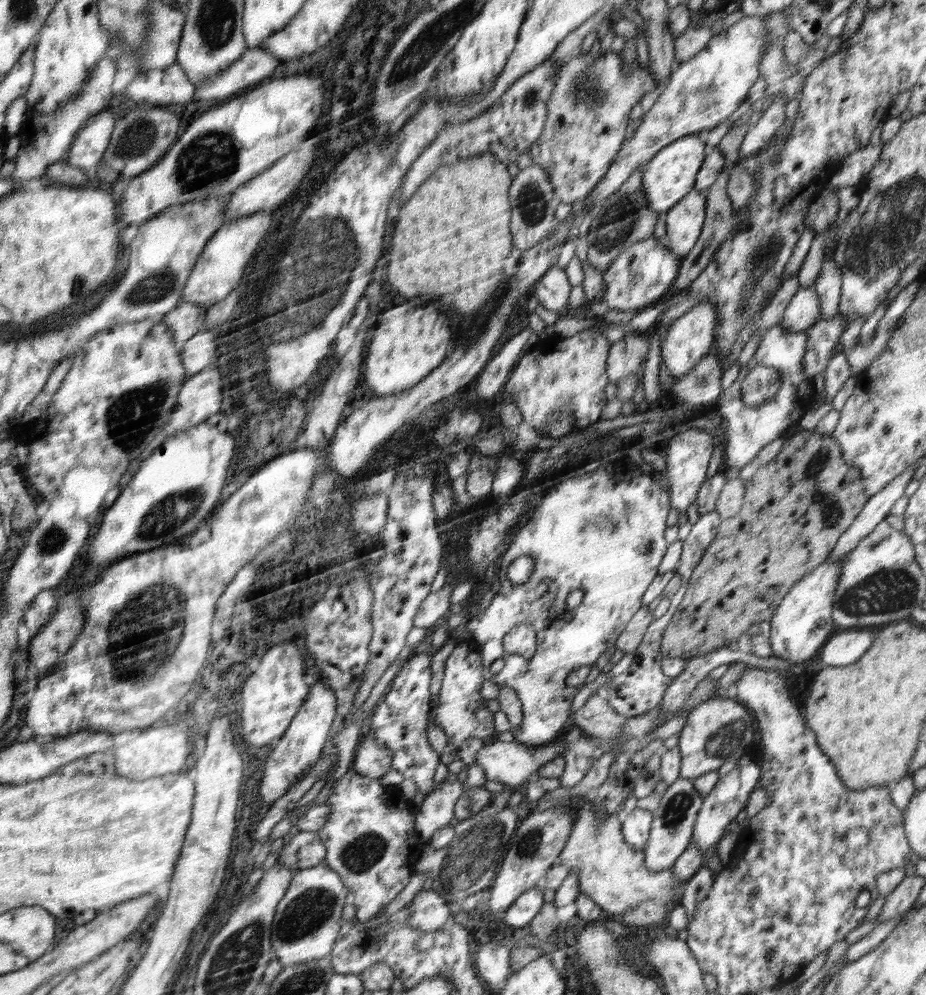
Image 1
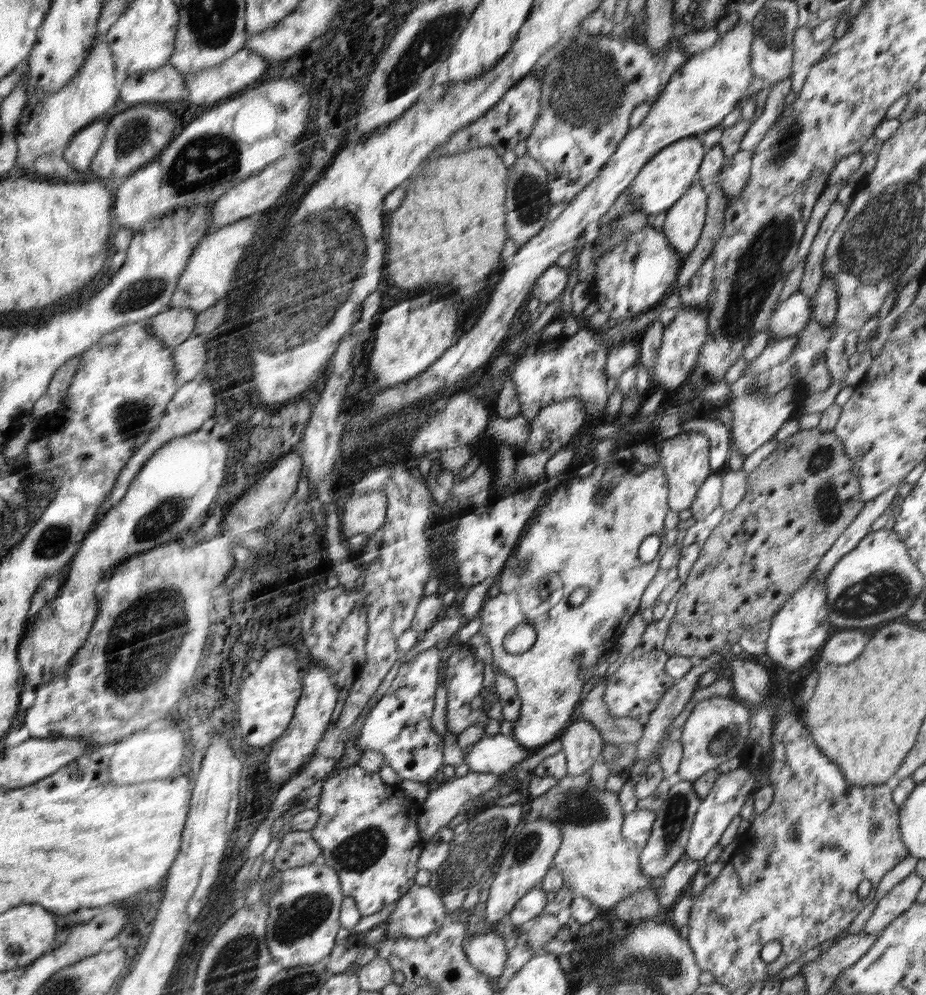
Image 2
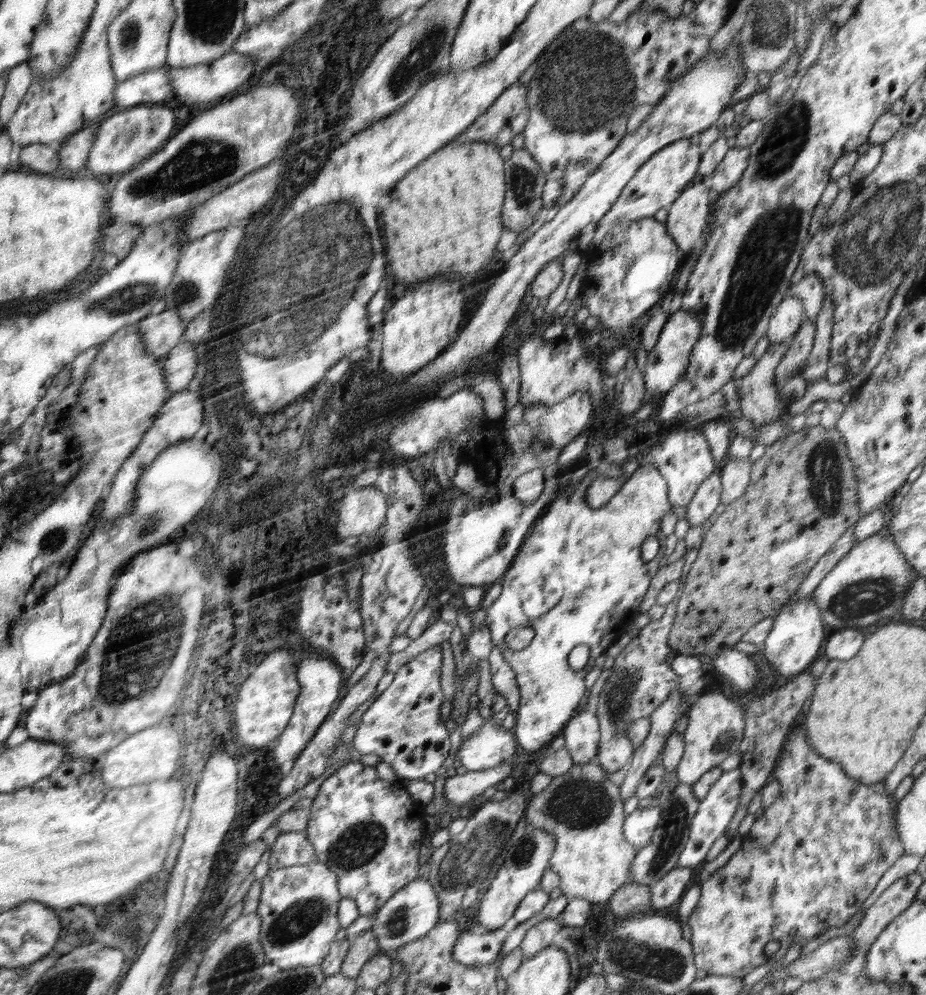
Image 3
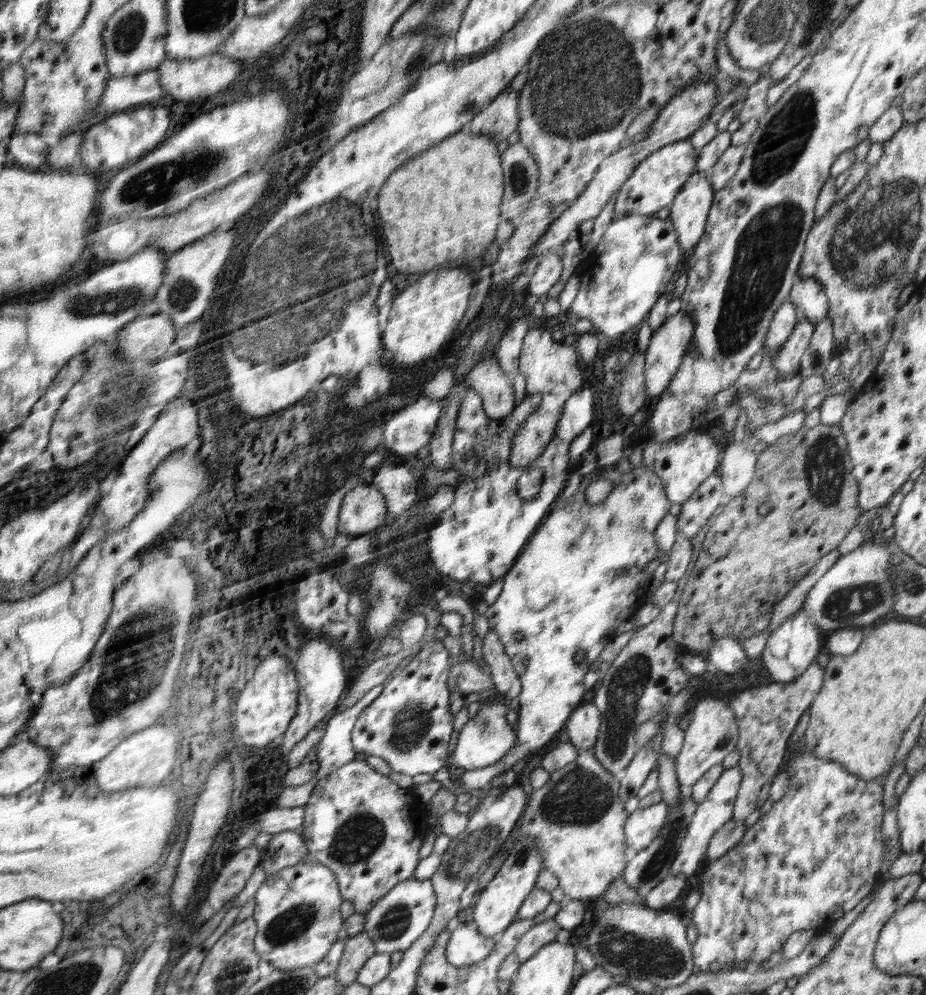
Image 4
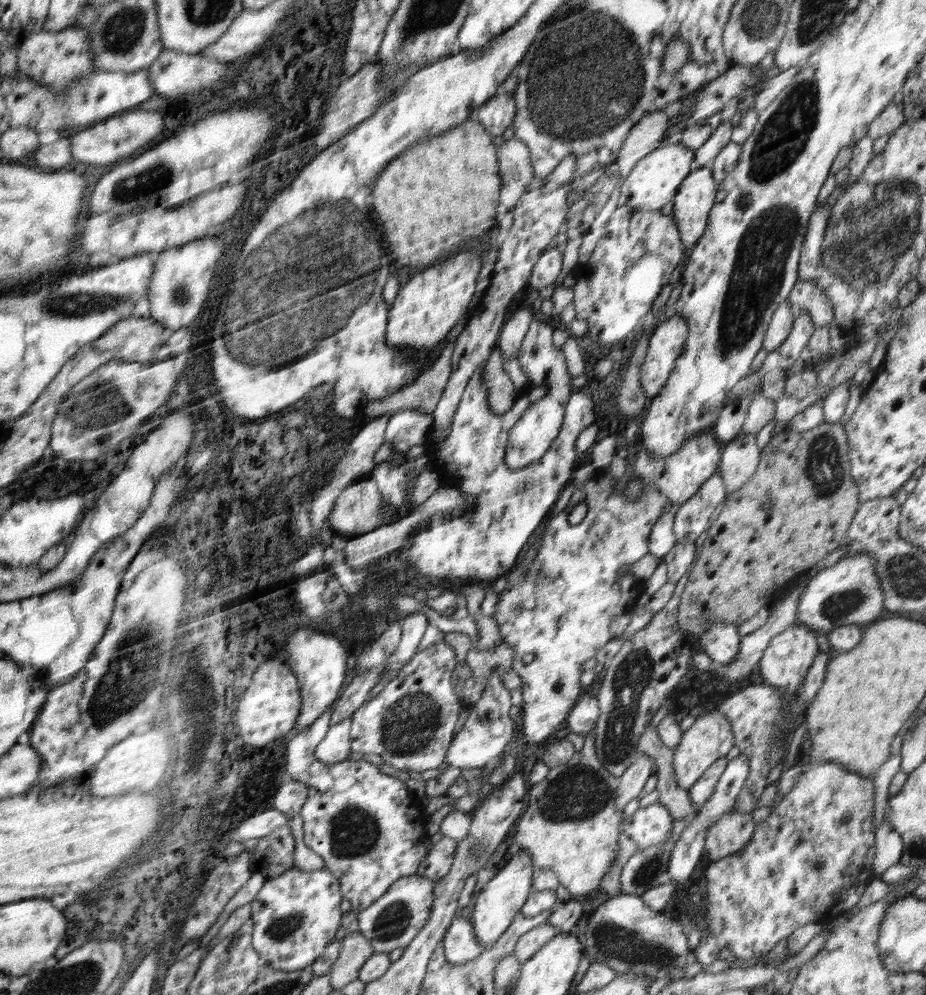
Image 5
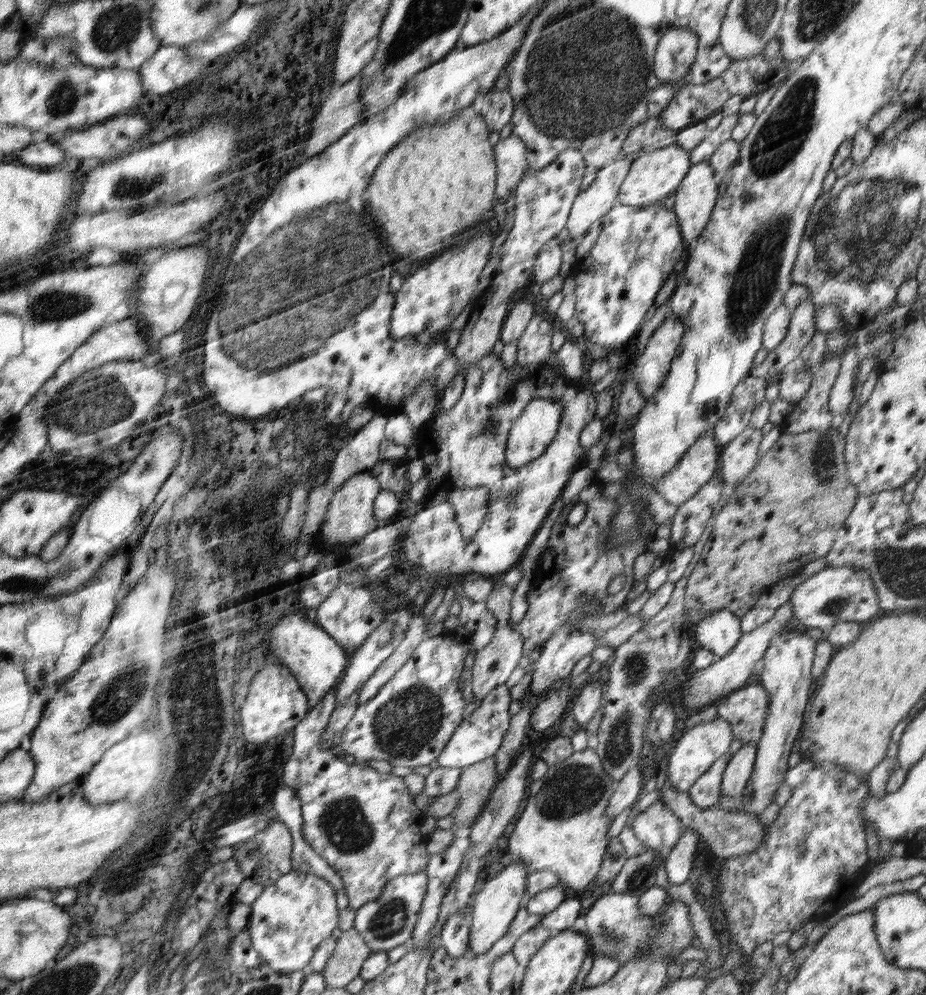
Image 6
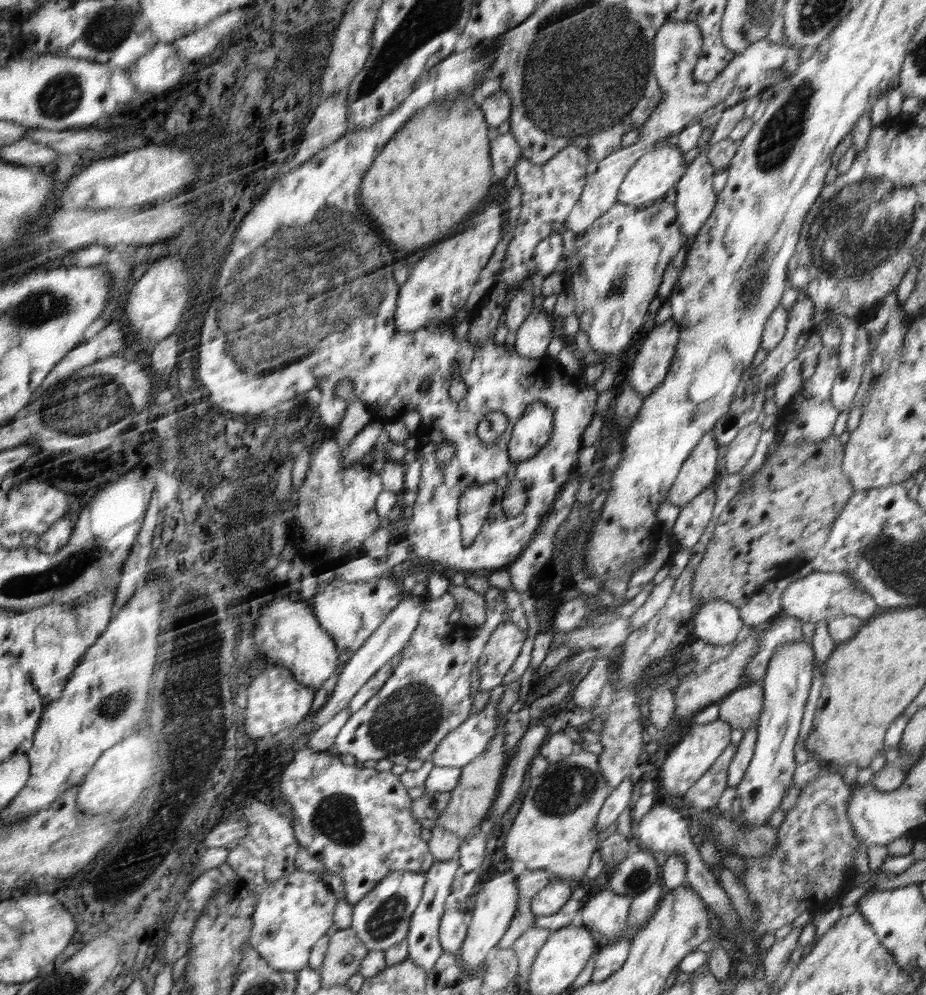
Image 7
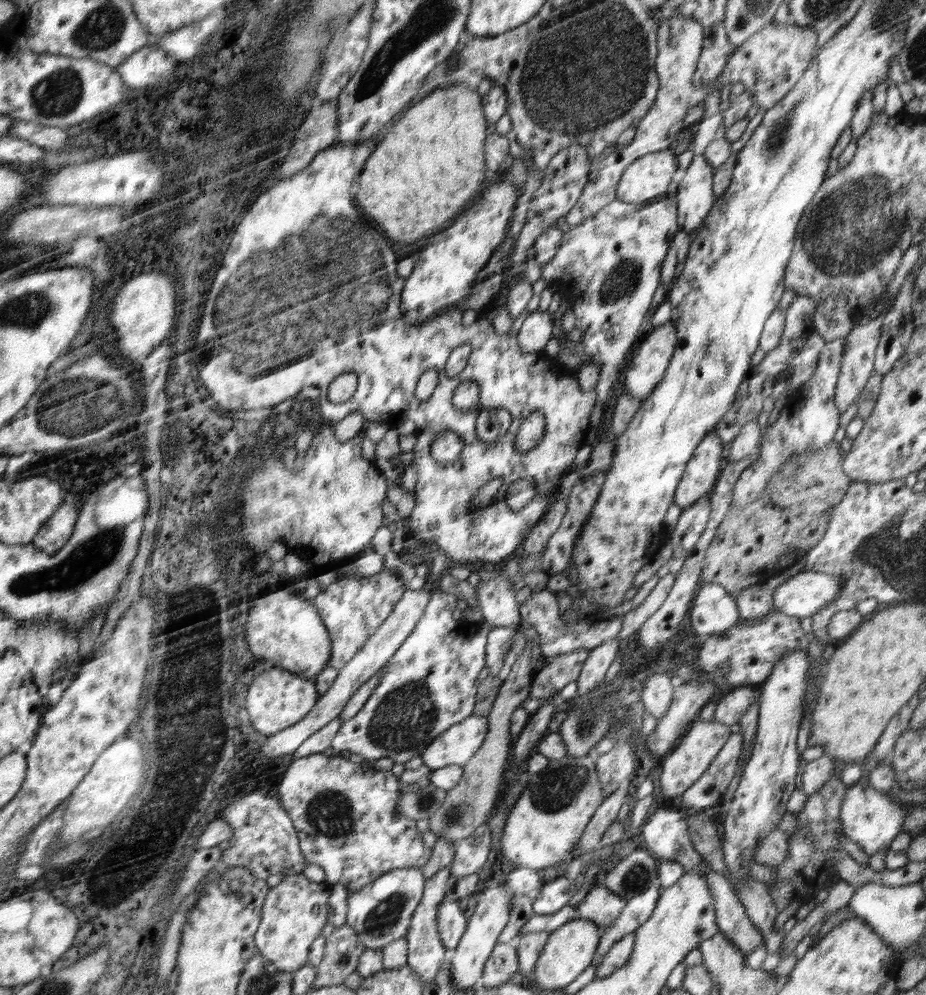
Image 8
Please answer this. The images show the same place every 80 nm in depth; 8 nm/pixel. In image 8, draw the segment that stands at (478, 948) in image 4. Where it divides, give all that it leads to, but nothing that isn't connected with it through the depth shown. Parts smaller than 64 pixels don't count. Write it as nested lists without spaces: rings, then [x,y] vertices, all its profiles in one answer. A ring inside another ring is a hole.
[[[445,897],[437,910],[437,931],[440,940],[450,953],[458,946],[462,934],[465,934],[466,922],[469,922],[464,918],[460,907],[458,902],[448,902],[448,898]]]

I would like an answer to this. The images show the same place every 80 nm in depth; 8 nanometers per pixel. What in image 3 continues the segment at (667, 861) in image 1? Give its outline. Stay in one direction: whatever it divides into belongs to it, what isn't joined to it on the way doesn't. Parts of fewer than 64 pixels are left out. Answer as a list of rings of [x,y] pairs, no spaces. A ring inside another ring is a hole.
[[[679,782],[660,807],[662,814],[658,826],[650,842],[644,848],[638,849],[630,867],[632,883],[647,886],[649,889],[657,880],[677,866],[680,853],[687,843],[689,830],[699,807],[699,800],[694,797],[690,785]]]

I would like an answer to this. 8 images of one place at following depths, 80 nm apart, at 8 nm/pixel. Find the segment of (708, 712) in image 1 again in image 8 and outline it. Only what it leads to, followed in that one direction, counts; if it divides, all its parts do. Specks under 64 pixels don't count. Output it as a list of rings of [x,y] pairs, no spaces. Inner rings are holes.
[[[697,716],[696,720],[687,728],[676,749],[661,760],[660,784],[664,796],[678,801],[679,797],[692,786],[693,782],[696,782],[705,773],[730,735],[730,725],[712,720],[701,721]]]

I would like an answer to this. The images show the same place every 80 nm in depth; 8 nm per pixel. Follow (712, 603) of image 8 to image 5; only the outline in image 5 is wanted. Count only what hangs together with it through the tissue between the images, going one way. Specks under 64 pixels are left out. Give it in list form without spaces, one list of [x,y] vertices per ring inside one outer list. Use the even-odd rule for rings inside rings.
[[[719,620],[700,636],[702,650],[712,659],[714,665],[729,664],[732,659],[736,659],[741,640],[737,628],[738,626]]]

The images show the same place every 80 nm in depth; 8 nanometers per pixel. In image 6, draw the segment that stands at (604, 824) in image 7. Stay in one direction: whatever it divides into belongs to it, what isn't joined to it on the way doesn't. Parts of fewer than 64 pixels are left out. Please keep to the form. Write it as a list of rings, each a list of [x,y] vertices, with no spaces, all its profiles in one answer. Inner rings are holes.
[[[640,765],[633,766],[626,771],[626,774],[619,780],[618,787],[612,794],[612,798],[609,800],[607,812],[605,812],[607,817],[614,819],[628,806],[638,801],[640,790],[642,789],[642,779]]]

